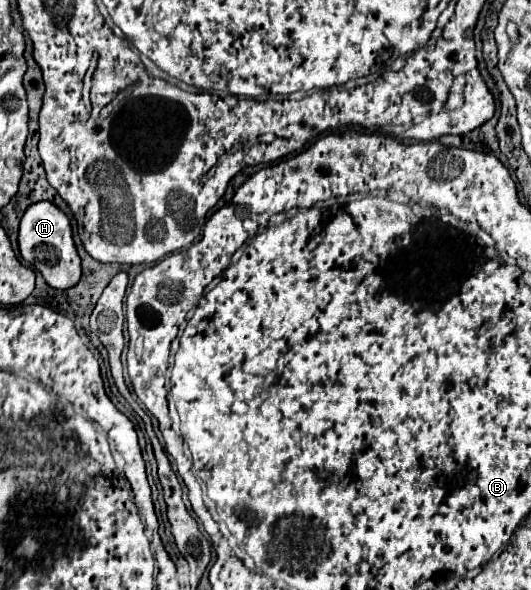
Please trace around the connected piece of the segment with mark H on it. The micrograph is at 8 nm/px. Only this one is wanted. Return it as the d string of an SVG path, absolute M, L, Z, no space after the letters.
M37 201L27 207L19 225L19 253L55 289L69 289L81 277L81 257L77 253L69 217L51 201Z

